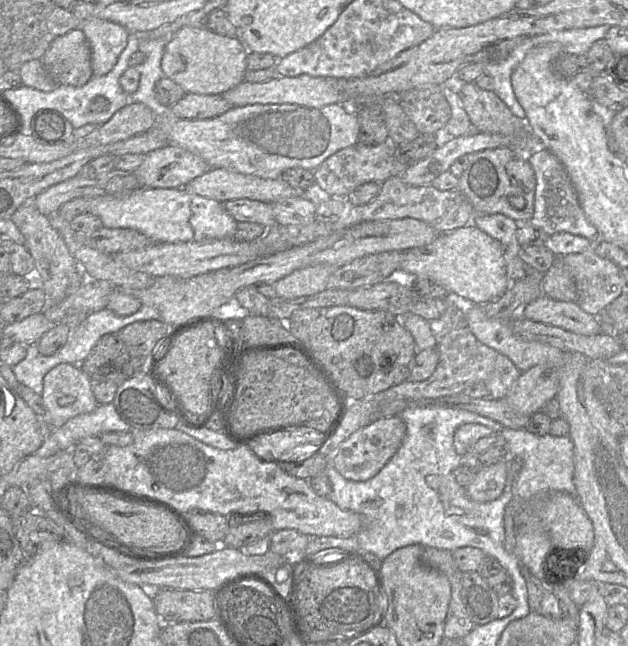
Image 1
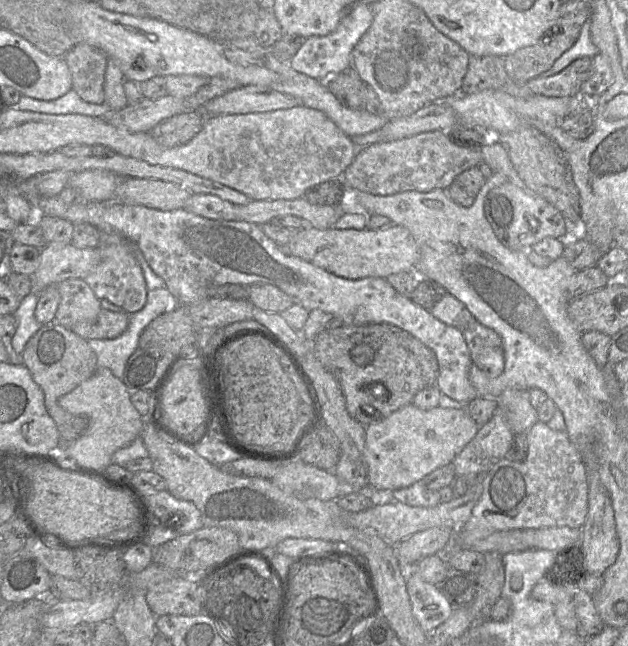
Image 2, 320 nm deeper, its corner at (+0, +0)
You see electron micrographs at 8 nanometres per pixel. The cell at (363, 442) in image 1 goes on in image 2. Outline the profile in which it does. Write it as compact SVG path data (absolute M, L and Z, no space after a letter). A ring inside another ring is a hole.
M413 402L393 412L387 418L366 426L364 460L368 484L379 492L392 493L406 488L437 468L452 463L463 448L474 440L478 424L465 408L440 406L421 410Z

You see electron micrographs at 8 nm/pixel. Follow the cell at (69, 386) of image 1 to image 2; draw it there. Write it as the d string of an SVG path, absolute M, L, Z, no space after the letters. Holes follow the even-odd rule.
M98 367L90 378L61 396L58 404L67 412L87 419L85 432L68 444L64 452L80 464L103 472L112 463L113 454L129 446L144 427L144 418L131 403L129 390L108 368Z

